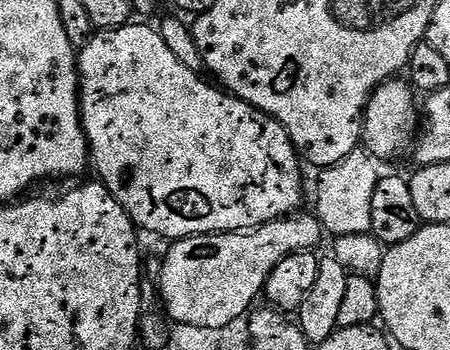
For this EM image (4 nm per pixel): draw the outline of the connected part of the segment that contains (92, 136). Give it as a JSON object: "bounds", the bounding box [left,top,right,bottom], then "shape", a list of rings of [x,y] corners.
{"bounds":[77,22,303,242],"shape":[[[132,22],[121,26],[120,28],[114,28],[108,32],[96,31],[92,35],[91,41],[87,44],[82,45],[78,49],[77,59],[79,62],[79,114],[83,118],[83,129],[87,135],[87,146],[89,149],[89,160],[93,165],[93,172],[95,172],[98,179],[107,187],[109,194],[113,194],[113,198],[117,198],[117,202],[121,202],[121,206],[129,214],[129,218],[138,226],[144,233],[152,232],[155,236],[164,236],[167,242],[174,242],[176,240],[183,240],[187,236],[209,236],[216,232],[246,232],[253,228],[259,228],[262,224],[268,224],[274,220],[279,220],[283,216],[290,216],[292,214],[298,213],[299,208],[303,204],[303,172],[299,169],[299,164],[301,165],[301,157],[298,152],[296,152],[293,142],[289,138],[289,134],[281,126],[281,122],[277,122],[273,117],[266,116],[264,112],[257,111],[251,104],[246,104],[245,101],[239,100],[236,96],[231,95],[230,92],[224,90],[222,87],[216,86],[210,79],[202,80],[204,77],[198,72],[189,70],[189,66],[185,66],[185,62],[180,62],[174,54],[173,50],[169,50],[169,46],[165,46],[165,38],[161,38],[161,34],[154,28],[150,28],[150,23],[139,22],[143,24],[138,24],[138,22]]]}

